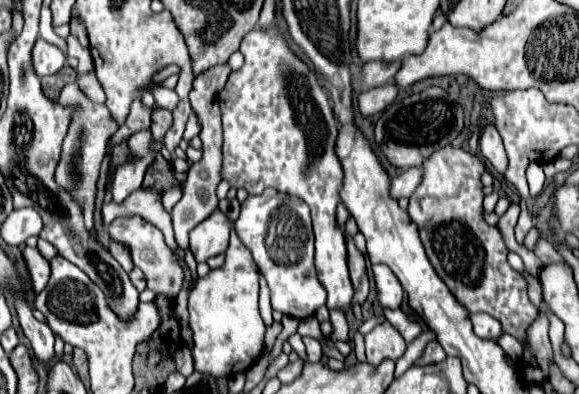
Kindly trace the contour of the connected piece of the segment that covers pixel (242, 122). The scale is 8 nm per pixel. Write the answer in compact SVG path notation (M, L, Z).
M273 26L269 30L253 28L243 36L239 52L245 56L243 66L229 74L225 88L219 92L219 108L223 130L223 163L221 177L233 188L245 188L249 194L261 194L265 188L275 188L281 194L291 194L301 198L311 208L313 232L315 236L314 264L321 284L327 290L327 308L351 308L353 286L347 270L347 246L345 232L337 226L335 210L341 202L341 162L335 154L335 140L339 136L337 120L333 116L333 106L327 92L321 88L317 74L291 52L283 34Z

